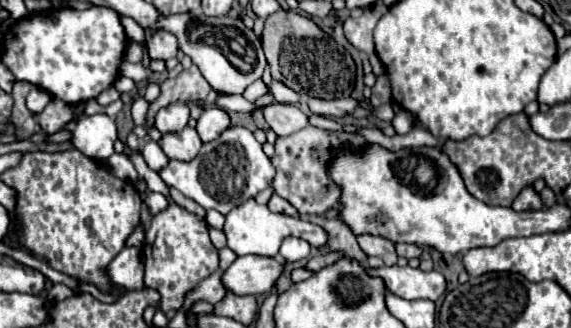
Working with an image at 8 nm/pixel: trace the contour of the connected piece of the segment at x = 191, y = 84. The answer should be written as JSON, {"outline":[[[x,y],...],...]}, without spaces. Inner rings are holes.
{"outline":[[[193,64],[189,70],[183,70],[177,78],[167,78],[159,84],[161,94],[155,102],[151,102],[147,118],[145,118],[145,128],[153,128],[155,114],[159,108],[175,104],[175,102],[195,102],[195,100],[205,100],[205,96],[211,92],[209,82],[203,78],[199,68]]]}

